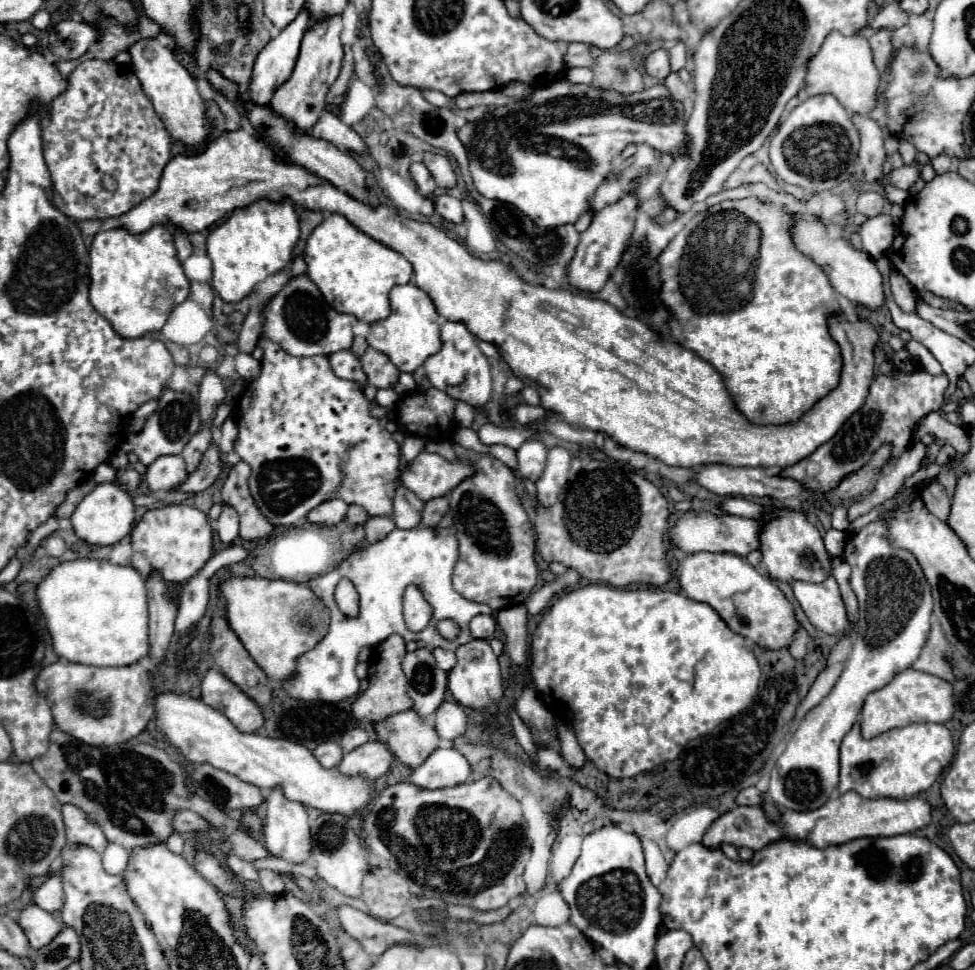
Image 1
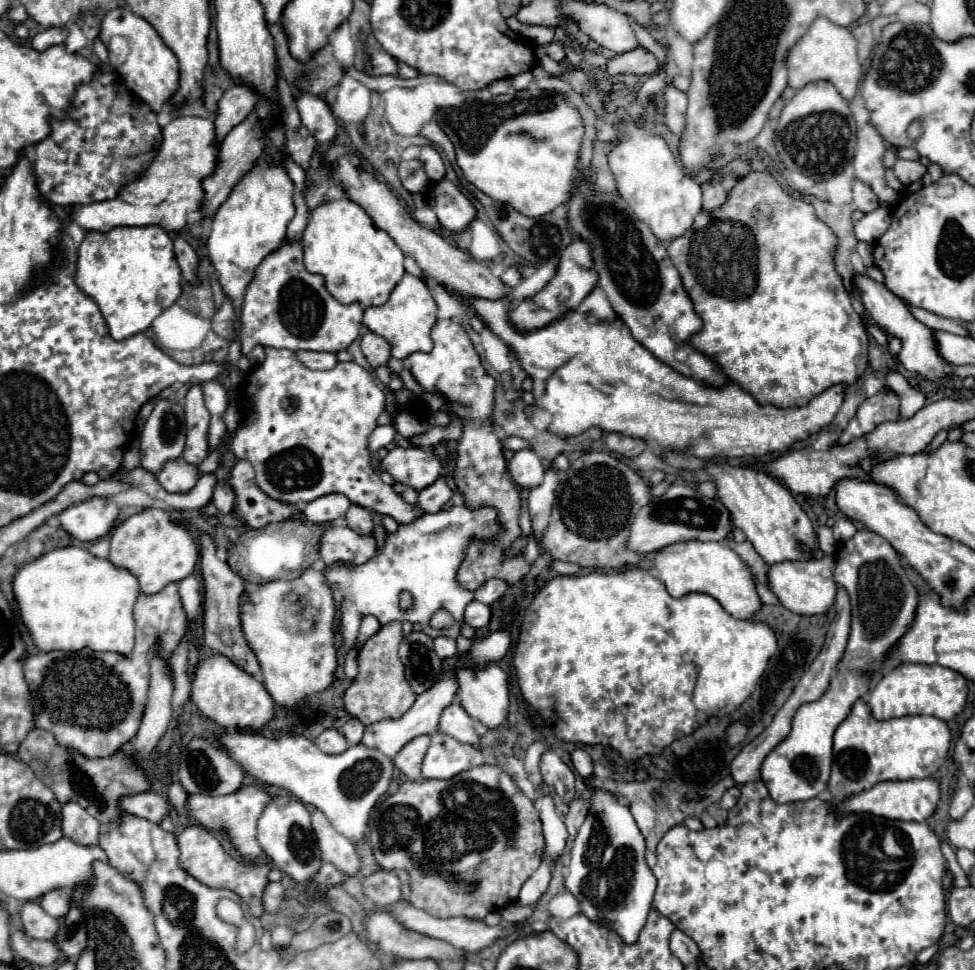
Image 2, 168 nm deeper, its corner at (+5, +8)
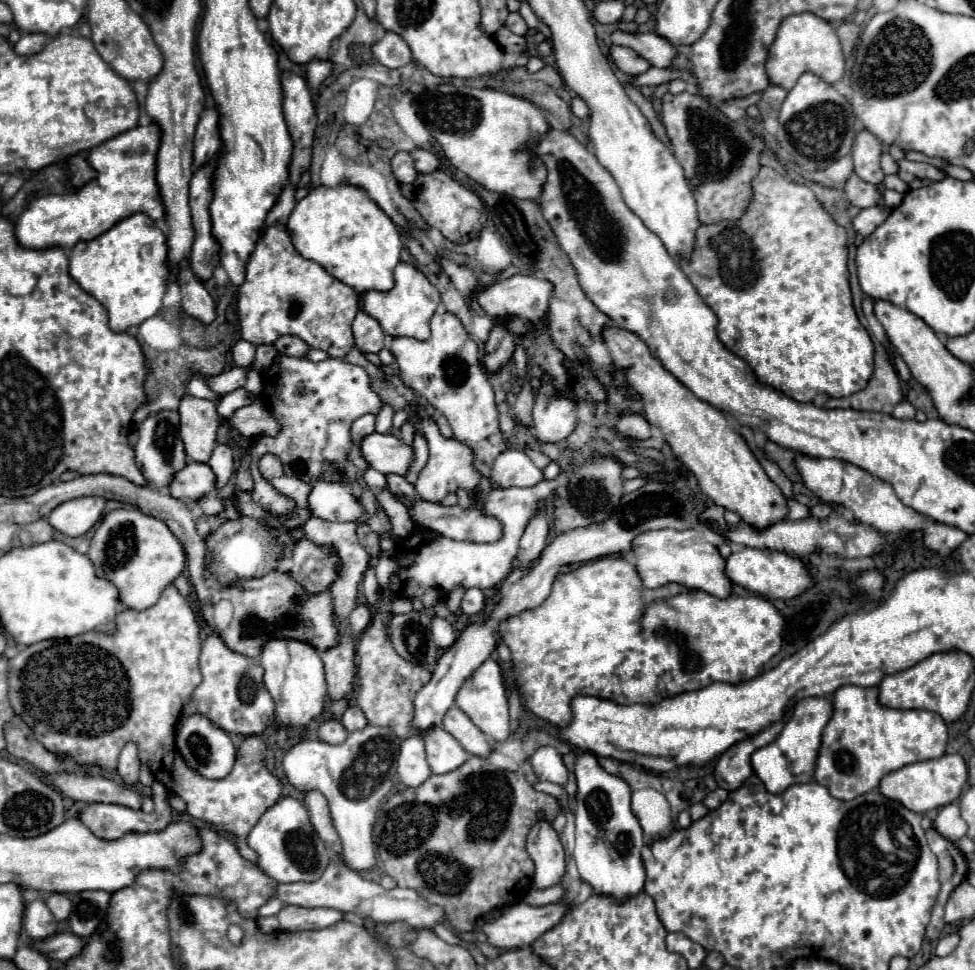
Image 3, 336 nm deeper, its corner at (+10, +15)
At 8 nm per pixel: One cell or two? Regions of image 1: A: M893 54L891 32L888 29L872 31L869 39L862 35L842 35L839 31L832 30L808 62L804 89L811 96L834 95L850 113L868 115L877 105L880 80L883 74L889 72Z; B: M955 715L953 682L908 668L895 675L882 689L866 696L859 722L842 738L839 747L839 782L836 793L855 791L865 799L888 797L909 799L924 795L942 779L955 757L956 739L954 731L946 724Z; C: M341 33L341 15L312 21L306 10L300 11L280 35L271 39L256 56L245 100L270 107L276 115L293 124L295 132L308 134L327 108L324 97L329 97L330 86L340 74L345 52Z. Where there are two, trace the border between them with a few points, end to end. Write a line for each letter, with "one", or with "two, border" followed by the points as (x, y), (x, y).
A: two, border (868, 39), (873, 64), (883, 73)
B: two, border (859, 721), (860, 732), (866, 738), (911, 722), (942, 722), (945, 725)
C: two, border (312, 21), (302, 35), (299, 52), (290, 76), (273, 93), (267, 105)

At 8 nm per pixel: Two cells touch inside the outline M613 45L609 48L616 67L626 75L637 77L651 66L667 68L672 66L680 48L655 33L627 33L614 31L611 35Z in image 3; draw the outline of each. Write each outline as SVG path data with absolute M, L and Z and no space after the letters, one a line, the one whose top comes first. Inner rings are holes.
M614 31L611 35L613 45L632 48L642 58L648 60L651 66L667 68L672 66L676 56L681 53L680 48L668 43L668 40L655 33L627 33L626 31Z
M612 45L609 50L609 54L611 55L616 67L623 73L626 73L626 75L637 77L639 74L643 74L651 67L650 62L645 60L645 58L642 58L642 56L632 50L632 48Z

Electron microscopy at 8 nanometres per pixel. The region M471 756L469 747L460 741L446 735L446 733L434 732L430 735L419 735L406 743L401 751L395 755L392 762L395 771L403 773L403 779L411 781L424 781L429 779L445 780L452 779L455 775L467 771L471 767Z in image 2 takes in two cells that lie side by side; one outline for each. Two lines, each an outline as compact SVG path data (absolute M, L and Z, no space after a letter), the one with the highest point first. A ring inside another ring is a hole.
M434 732L430 745L422 760L421 770L424 780L452 779L455 775L471 767L469 747L446 735Z
M419 735L406 743L401 751L395 755L392 762L395 771L403 773L403 779L411 781L424 781L421 765L430 745L431 735Z

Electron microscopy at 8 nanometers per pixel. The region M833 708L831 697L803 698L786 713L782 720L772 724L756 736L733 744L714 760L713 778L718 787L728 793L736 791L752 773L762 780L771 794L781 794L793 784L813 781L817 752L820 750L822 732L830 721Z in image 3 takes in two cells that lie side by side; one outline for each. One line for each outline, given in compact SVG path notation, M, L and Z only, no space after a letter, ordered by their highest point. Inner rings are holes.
M831 697L803 698L791 710L783 728L770 744L758 748L751 756L753 773L762 780L771 794L781 794L793 784L813 781L817 752L820 750L822 732L830 721L833 708Z
M790 712L786 713L782 720L775 722L770 728L766 728L766 730L759 732L752 738L733 744L720 757L717 757L714 760L715 768L712 775L718 783L718 787L723 788L728 793L740 788L740 785L744 784L745 780L753 773L752 754L758 748L762 748L762 746L770 744L776 739L790 715Z

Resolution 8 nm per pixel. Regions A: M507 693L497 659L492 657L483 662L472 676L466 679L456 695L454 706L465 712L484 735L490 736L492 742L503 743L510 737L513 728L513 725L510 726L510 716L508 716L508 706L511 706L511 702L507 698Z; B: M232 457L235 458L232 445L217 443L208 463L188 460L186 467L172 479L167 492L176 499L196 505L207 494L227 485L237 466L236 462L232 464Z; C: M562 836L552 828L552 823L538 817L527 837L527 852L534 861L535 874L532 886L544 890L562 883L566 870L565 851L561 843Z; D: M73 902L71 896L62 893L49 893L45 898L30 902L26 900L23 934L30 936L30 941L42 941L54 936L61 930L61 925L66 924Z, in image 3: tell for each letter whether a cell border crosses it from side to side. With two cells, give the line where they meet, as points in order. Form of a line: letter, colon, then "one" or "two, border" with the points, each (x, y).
A: one
B: two, border (207, 463), (215, 476), (215, 486), (217, 488)
C: one
D: two, border (44, 899), (45, 905), (60, 925)

